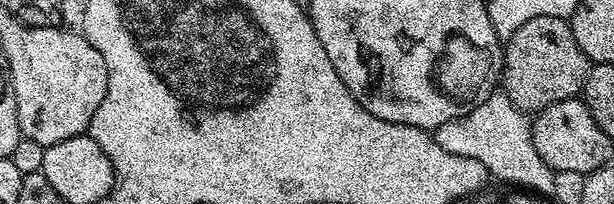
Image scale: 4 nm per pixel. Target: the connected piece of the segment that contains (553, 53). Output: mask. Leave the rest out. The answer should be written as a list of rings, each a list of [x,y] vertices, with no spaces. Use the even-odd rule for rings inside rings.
[[[535,16],[530,22],[522,22],[518,30],[503,45],[504,70],[502,73],[502,91],[505,96],[518,106],[525,114],[535,114],[554,102],[570,100],[581,95],[584,79],[590,67],[590,61],[586,54],[574,42],[572,25],[562,16]]]

